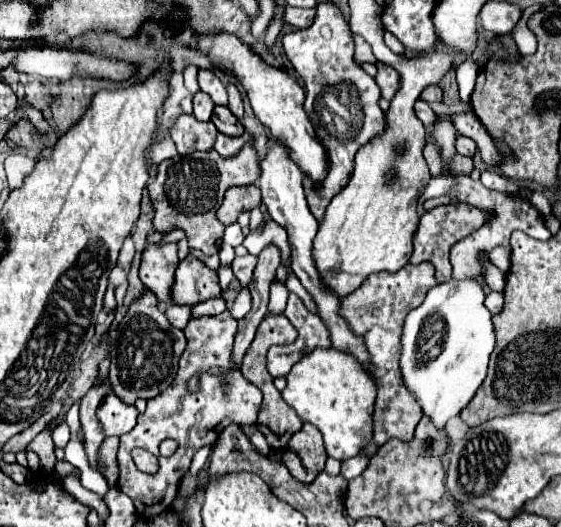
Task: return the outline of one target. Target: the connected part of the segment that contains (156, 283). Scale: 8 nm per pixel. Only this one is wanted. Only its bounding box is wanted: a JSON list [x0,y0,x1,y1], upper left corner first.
[140,242,178,300]

